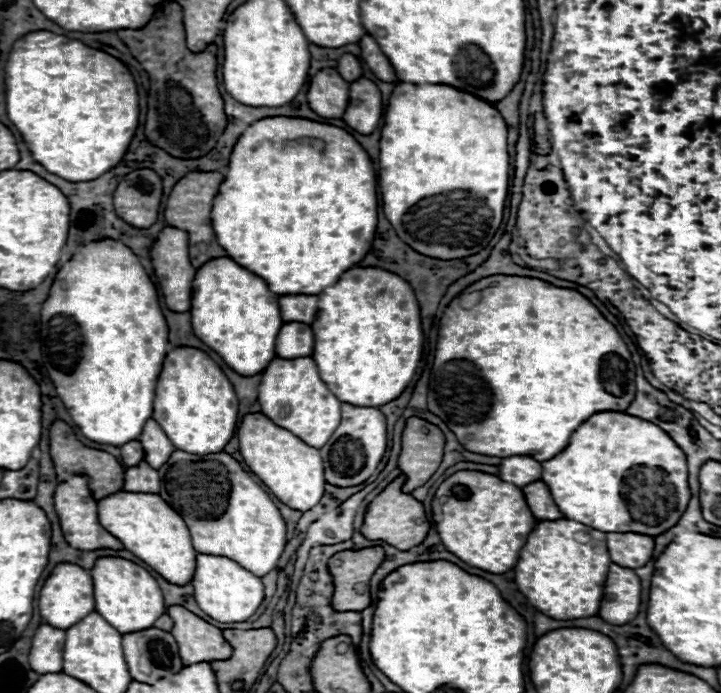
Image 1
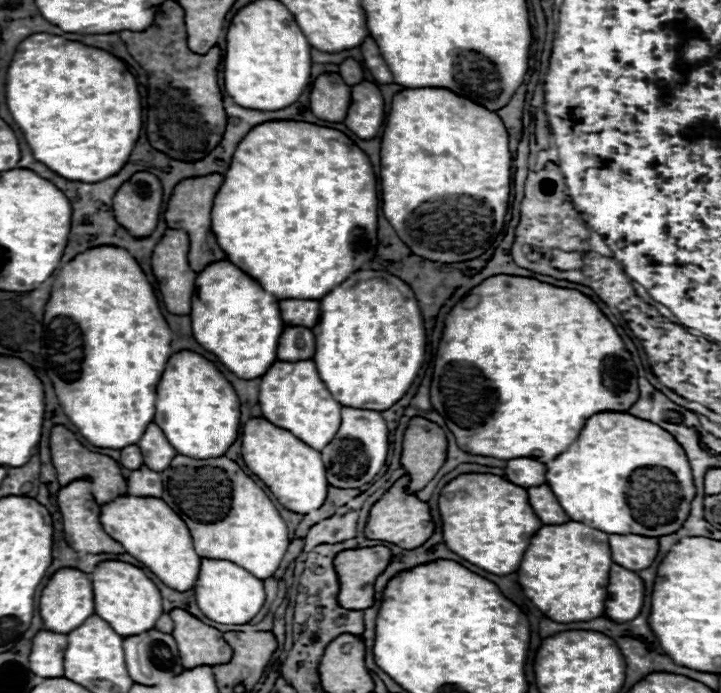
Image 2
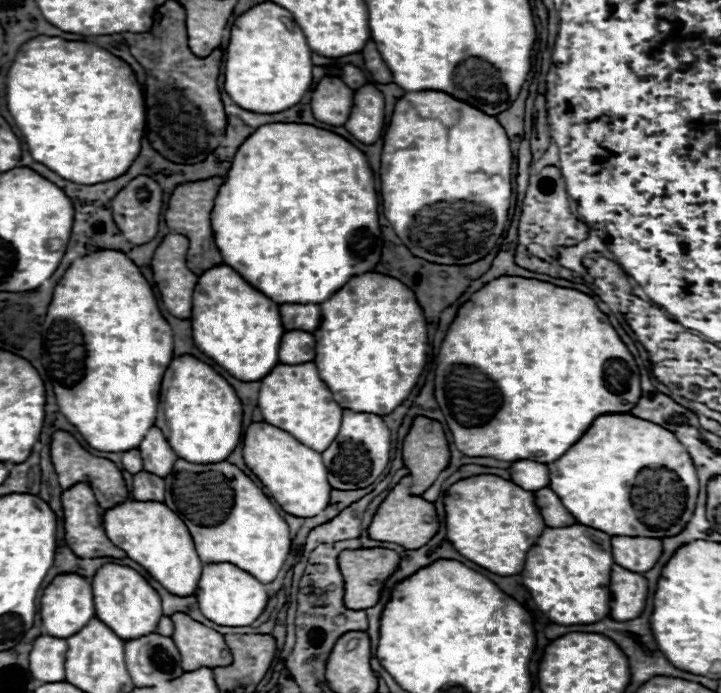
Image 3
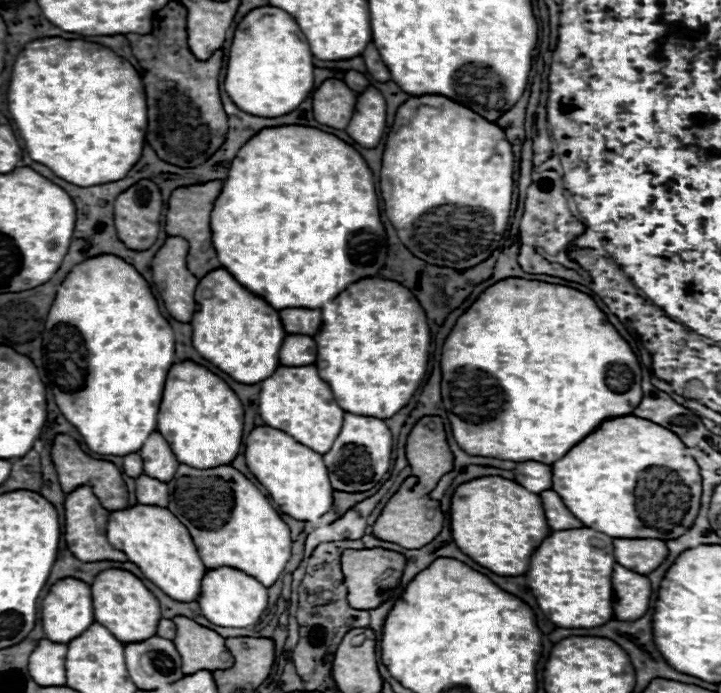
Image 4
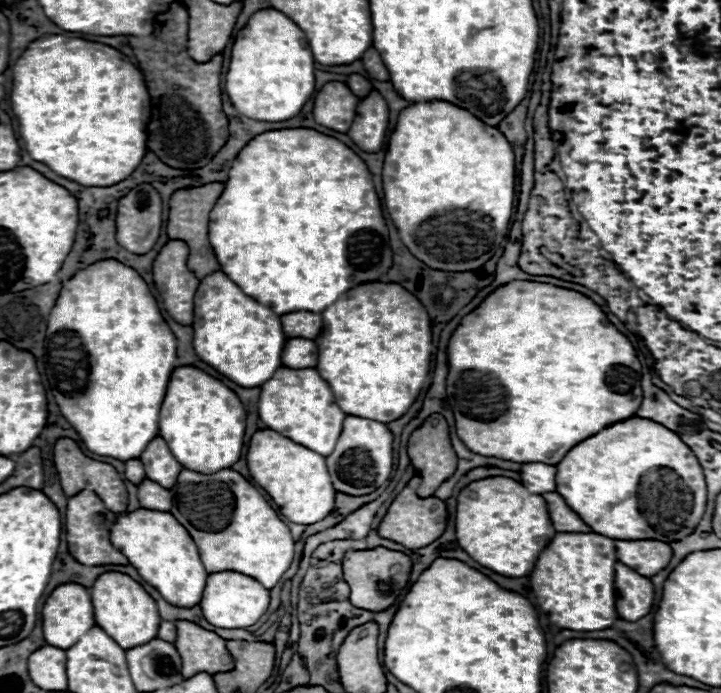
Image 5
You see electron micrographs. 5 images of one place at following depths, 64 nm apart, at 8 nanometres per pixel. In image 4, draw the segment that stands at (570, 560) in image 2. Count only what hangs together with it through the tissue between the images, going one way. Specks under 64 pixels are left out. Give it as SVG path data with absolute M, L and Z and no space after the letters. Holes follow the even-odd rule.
M590 528L552 532L530 558L528 586L538 606L560 628L596 628L614 618L612 608L612 538Z

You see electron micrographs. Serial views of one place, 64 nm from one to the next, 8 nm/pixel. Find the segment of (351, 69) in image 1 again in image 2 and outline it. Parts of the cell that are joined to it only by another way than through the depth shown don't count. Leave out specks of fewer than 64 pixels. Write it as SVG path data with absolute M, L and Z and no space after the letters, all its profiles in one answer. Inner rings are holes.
M348 58L348 60L344 60L344 62L340 64L340 76L344 78L344 82L346 82L348 86L356 86L356 84L360 84L360 82L364 80L362 66L360 66L356 60L352 60L352 58Z

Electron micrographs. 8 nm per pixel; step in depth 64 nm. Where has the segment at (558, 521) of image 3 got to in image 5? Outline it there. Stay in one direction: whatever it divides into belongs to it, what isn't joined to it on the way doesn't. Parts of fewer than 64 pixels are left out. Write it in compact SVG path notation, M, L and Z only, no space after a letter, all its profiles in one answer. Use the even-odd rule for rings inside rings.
M548 492L548 494L544 494L544 500L548 504L552 524L558 532L592 532L592 528L586 526L582 522L582 518L578 514L574 514L574 510L568 508L568 504L562 500L562 496L558 496L556 492Z

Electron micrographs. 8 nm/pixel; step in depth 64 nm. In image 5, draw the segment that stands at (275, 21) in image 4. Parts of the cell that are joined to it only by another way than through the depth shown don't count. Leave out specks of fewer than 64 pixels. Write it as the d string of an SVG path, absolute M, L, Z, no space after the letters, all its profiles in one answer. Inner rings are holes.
M274 8L258 10L256 14L252 14L248 24L238 32L234 40L230 70L226 74L226 94L236 112L260 122L284 122L294 118L302 110L314 90L314 58L310 56L306 34L288 16L274 12Z

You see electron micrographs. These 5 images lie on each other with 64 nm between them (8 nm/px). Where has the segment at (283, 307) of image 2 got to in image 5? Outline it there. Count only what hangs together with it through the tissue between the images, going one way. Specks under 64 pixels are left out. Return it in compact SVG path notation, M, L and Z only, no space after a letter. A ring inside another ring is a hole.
M292 312L292 314L280 316L280 320L282 320L282 328L284 328L286 338L302 336L302 338L314 340L322 330L322 314Z

